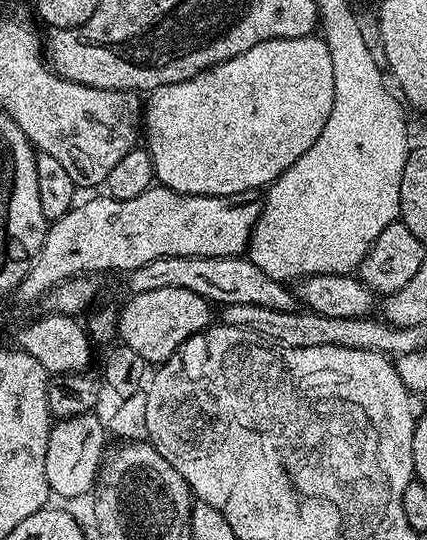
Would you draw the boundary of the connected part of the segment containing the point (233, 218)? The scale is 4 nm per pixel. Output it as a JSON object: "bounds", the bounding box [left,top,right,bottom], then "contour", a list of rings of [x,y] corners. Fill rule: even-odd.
{"bounds":[18,184,262,302],"contour":[[[161,184],[142,191],[142,195],[134,195],[134,199],[114,199],[101,195],[92,197],[89,201],[82,201],[73,204],[69,213],[49,224],[42,251],[38,251],[26,279],[20,281],[18,296],[22,300],[39,302],[49,289],[71,277],[101,275],[100,273],[106,272],[107,269],[131,271],[166,255],[239,257],[248,248],[252,229],[258,223],[262,208],[261,194],[256,191],[229,197],[211,197],[175,193]]]}

